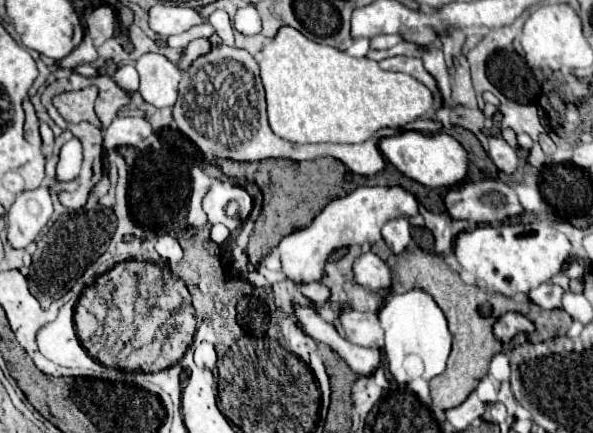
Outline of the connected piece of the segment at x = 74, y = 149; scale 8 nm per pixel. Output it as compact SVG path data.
M78 138L66 142L60 152L60 162L56 168L56 180L66 182L76 178L82 164L82 144Z

